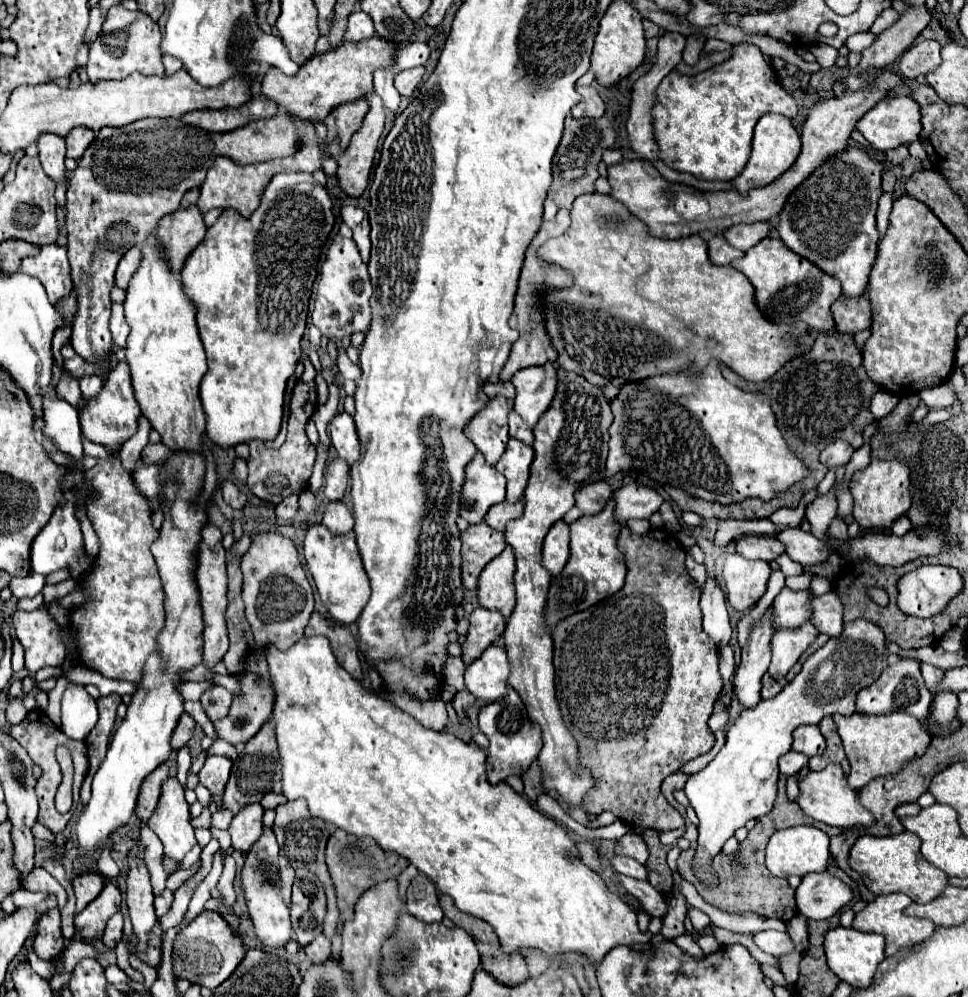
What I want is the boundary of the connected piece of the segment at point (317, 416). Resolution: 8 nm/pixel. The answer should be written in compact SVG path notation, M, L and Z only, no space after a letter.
M336 380L330 382L330 384L328 384L328 390L330 390L330 398L328 398L328 402L322 404L322 406L318 406L316 412L312 414L312 420L314 420L316 430L318 430L318 434L320 434L318 444L322 444L326 450L330 448L330 438L328 438L326 428L328 428L328 422L334 418L334 414L336 414L336 410L338 410L338 400L340 400L340 388L338 388L338 382L336 382Z

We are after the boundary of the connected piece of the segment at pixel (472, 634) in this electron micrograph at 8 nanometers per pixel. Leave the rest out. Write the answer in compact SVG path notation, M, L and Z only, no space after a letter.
M476 608L470 618L470 628L466 634L466 642L462 644L462 652L464 652L464 664L468 666L472 660L476 660L496 638L500 638L500 634L504 632L506 620L500 616L500 612L492 612L486 608Z

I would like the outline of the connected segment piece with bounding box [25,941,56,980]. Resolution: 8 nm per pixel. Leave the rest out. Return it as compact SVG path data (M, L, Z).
M26 941L25 945L28 949L28 961L32 970L34 970L38 975L44 979L50 979L56 972L55 966L51 961L44 961L40 959L34 952L32 942Z

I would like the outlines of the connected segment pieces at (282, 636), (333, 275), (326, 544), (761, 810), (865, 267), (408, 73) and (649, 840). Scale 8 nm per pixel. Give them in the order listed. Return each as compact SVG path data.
M272 532L254 536L250 550L242 558L242 574L242 598L246 604L246 620L254 632L254 640L260 646L272 642L280 650L290 648L302 638L314 610L314 594L302 570L296 546L290 538Z
M336 234L332 238L326 260L322 264L320 282L316 286L312 322L320 328L322 336L326 336L328 340L334 340L334 338L342 340L344 336L350 336L354 332L368 330L372 320L370 296L372 296L372 284L370 284L368 268L360 258L356 242L352 238L342 238L340 234Z
M310 522L304 538L304 558L318 588L318 594L326 604L328 612L332 614L332 618L340 624L356 622L358 614L362 612L362 608L370 598L370 582L362 568L362 558L356 546L354 532L346 532L344 536L334 536L328 532L328 528L324 528L324 524Z
M856 620L852 624L846 624L842 636L830 638L820 650L816 650L812 656L806 658L800 674L792 682L788 682L778 696L774 696L772 700L762 698L762 702L756 708L742 712L734 720L734 724L726 732L726 744L716 754L716 758L706 768L692 774L684 786L690 806L694 808L700 820L696 862L702 874L708 874L708 866L712 858L722 850L724 842L738 828L742 828L750 818L760 818L772 810L772 804L776 798L776 782L778 782L778 758L790 750L794 728L802 724L818 724L824 716L832 716L832 714L850 716L852 712L856 712L854 704L856 704L858 692L862 688L868 688L884 670L884 662L882 662L884 646L886 646L884 632L876 628L876 624L868 620Z
M848 148L838 156L830 156L816 172L796 188L776 226L782 242L796 254L814 262L826 274L842 282L844 296L860 296L866 290L872 264L876 262L878 230L876 206L882 196L880 176L886 162L874 158L862 148Z
M424 66L398 72L398 74L394 76L394 88L396 88L402 96L412 96L412 92L414 92L416 86L420 84L422 76L424 76Z
M644 830L642 832L642 838L648 844L648 852L650 852L650 858L646 860L648 882L658 892L662 892L666 896L672 890L672 886L674 886L672 872L670 872L670 868L666 864L666 854L668 854L670 846L664 846L660 842L660 838L658 838L658 832L654 832L654 830Z

